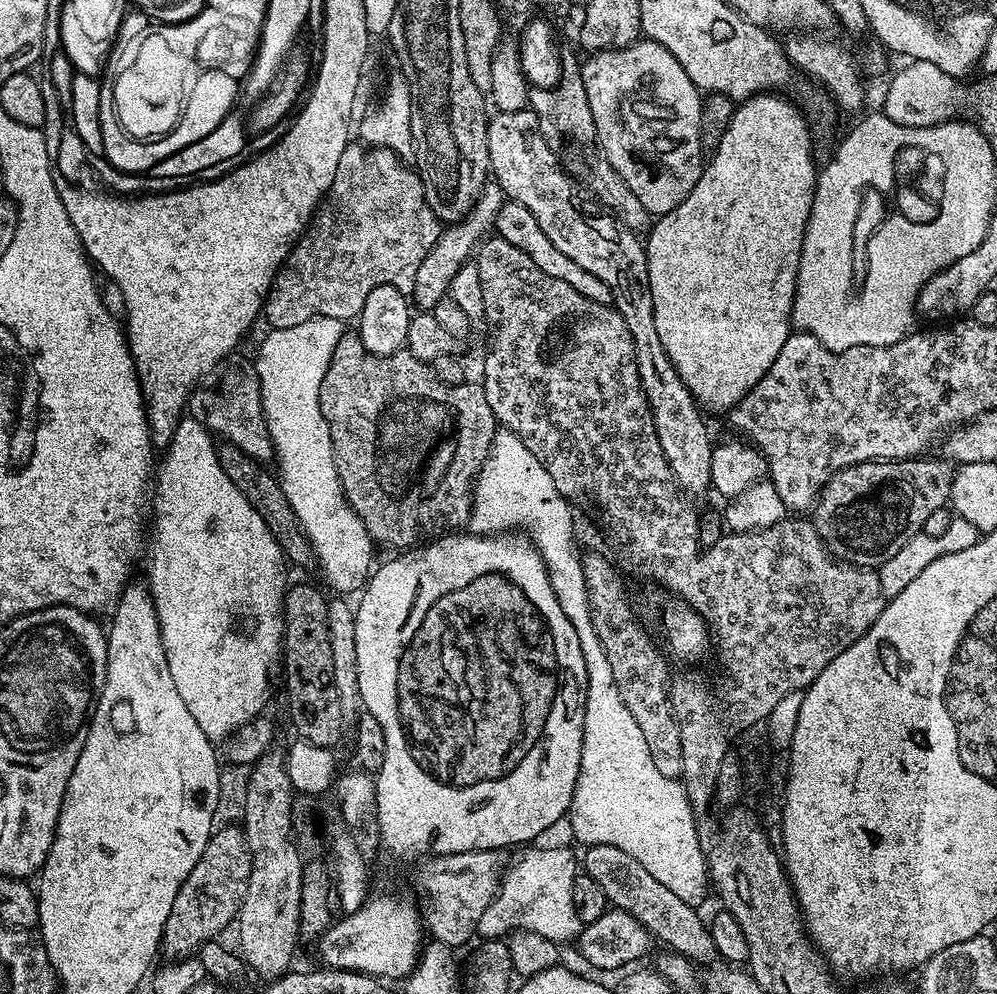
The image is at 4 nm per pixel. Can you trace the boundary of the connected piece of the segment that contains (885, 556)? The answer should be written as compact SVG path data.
M913 458L911 460L871 460L854 466L846 466L838 470L824 483L814 507L810 512L812 524L818 530L822 542L829 552L845 564L857 564L859 568L879 569L910 538L921 535L926 518L934 514L934 510L945 507L951 498L953 465L947 459L928 460L929 458Z

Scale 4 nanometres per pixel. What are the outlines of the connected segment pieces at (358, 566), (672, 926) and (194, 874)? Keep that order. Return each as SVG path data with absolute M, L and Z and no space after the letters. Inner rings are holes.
M315 316L310 318L306 322L300 323L298 326L286 326L285 328L271 329L267 334L268 337L260 344L260 349L257 350L256 356L254 355L254 363L256 366L256 373L260 379L260 397L262 398L262 406L264 407L264 417L266 418L266 426L268 427L268 433L272 439L272 446L274 449L275 463L280 463L280 472L278 471L278 479L280 481L280 489L286 494L286 502L290 502L290 510L294 510L294 514L298 518L300 523L301 532L311 542L312 553L318 568L320 564L320 570L323 576L328 580L330 587L334 588L335 593L350 596L359 593L363 587L367 584L368 577L371 576L374 563L372 564L372 548L374 549L374 541L372 536L366 530L365 523L362 522L362 518L358 518L358 514L348 504L348 499L344 496L344 491L340 485L340 479L338 478L338 470L334 466L334 450L332 449L332 443L330 442L330 426L326 426L326 418L322 418L319 414L312 414L309 420L299 420L296 415L299 412L304 412L307 408L312 410L319 409L320 407L320 387L322 386L322 378L326 378L326 370L330 366L330 358L334 354L334 346L338 346L338 342L344 337L346 331L345 321L338 318L326 318L325 316ZM272 395L284 396L284 400L280 400L275 404L272 401Z
M590 845L585 847L583 852L583 871L590 878L594 878L598 886L602 886L602 894L606 894L613 909L633 915L652 938L657 941L660 939L671 951L682 954L697 965L704 966L717 959L716 943L711 931L706 927L706 920L704 924L703 918L696 913L698 911L693 905L678 898L669 887L662 886L637 858L632 858L618 846L610 845Z
M236 826L236 828L220 828L217 827L212 833L212 837L208 840L206 850L202 850L202 858L198 858L197 864L194 866L194 870L190 870L190 874L186 874L186 882L182 882L182 890L178 890L178 898L174 898L174 906L170 906L170 918L166 918L166 926L164 927L164 933L160 939L160 947L163 955L168 955L168 958L183 958L191 957L193 954L199 953L200 947L206 942L217 939L228 928L228 923L235 921L240 915L240 907L242 902L246 898L246 886L250 882L250 870L252 869L252 855L248 849L248 843L244 837L243 827Z

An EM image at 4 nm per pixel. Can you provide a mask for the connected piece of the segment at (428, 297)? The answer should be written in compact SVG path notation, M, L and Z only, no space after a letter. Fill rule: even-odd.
M489 182L484 185L470 214L464 216L461 221L449 223L441 231L438 242L430 250L430 254L426 254L426 258L422 258L422 263L418 265L418 274L414 274L414 290L410 294L410 300L417 309L439 309L440 303L449 295L454 275L469 261L477 244L495 227L498 212L505 199L499 184Z

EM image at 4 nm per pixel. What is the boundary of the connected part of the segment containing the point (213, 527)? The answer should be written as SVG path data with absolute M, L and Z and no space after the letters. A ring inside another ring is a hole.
M192 444L181 452L172 450L163 453L164 461L160 464L160 477L156 480L156 521L152 524L152 545L148 548L148 580L146 587L154 602L156 617L159 618L163 648L166 650L166 662L170 666L170 678L174 678L174 686L178 694L182 694L182 702L186 702L186 710L190 710L194 722L202 726L202 734L206 734L214 742L223 742L232 733L239 730L246 722L265 711L264 703L268 700L268 670L274 656L274 639L276 642L284 638L284 593L289 587L289 561L284 551L278 546L274 534L266 530L266 522L262 522L262 514L246 502L242 490L226 478L226 470L222 470L222 462L209 458L210 452Z

